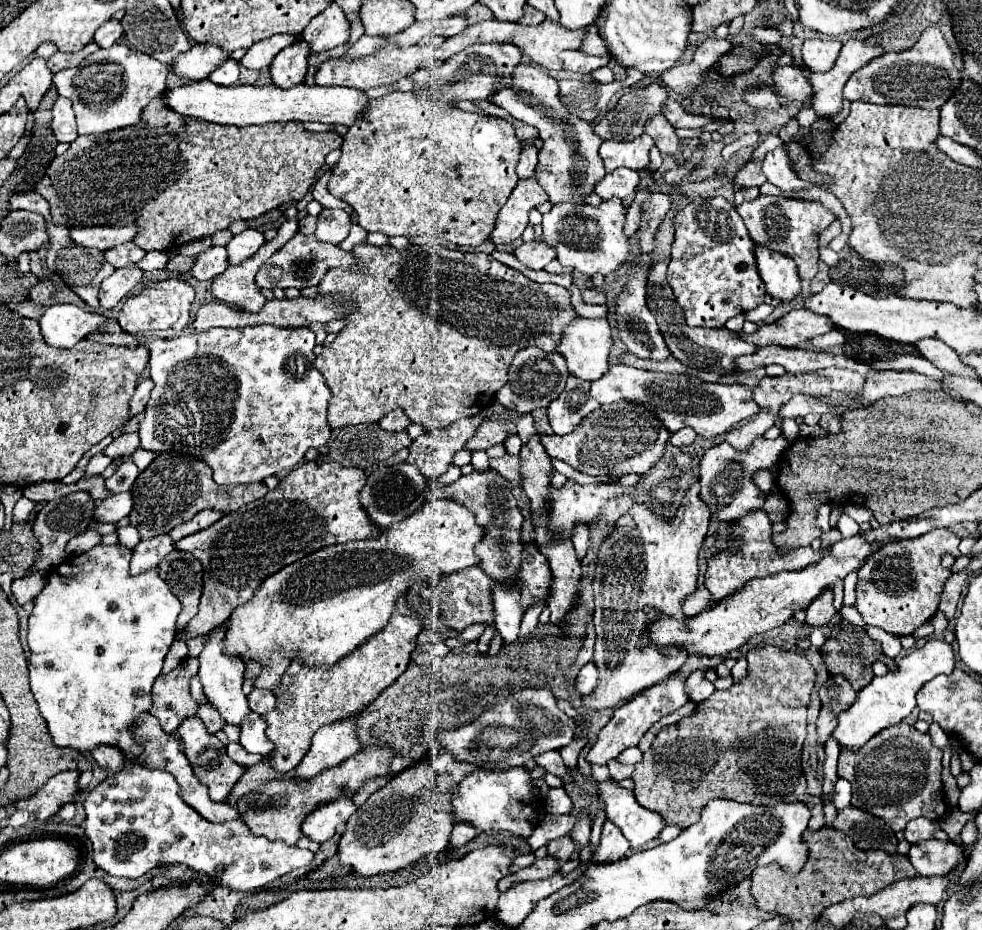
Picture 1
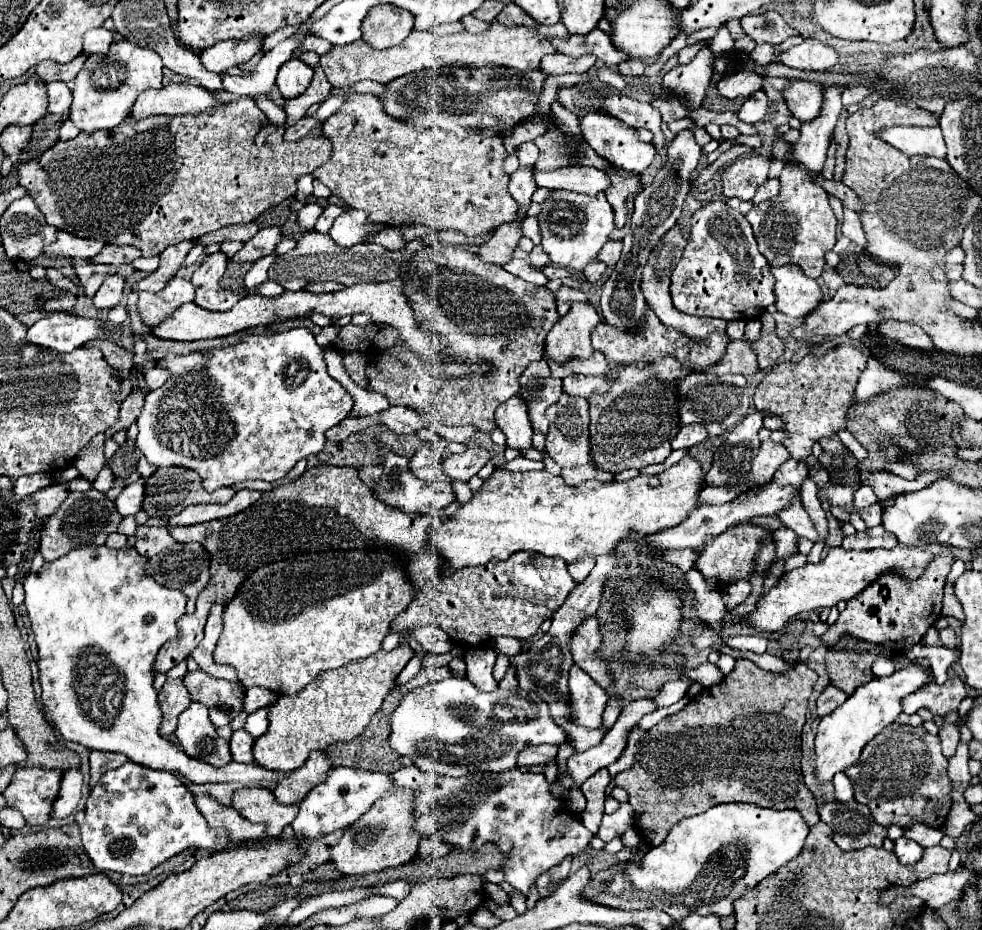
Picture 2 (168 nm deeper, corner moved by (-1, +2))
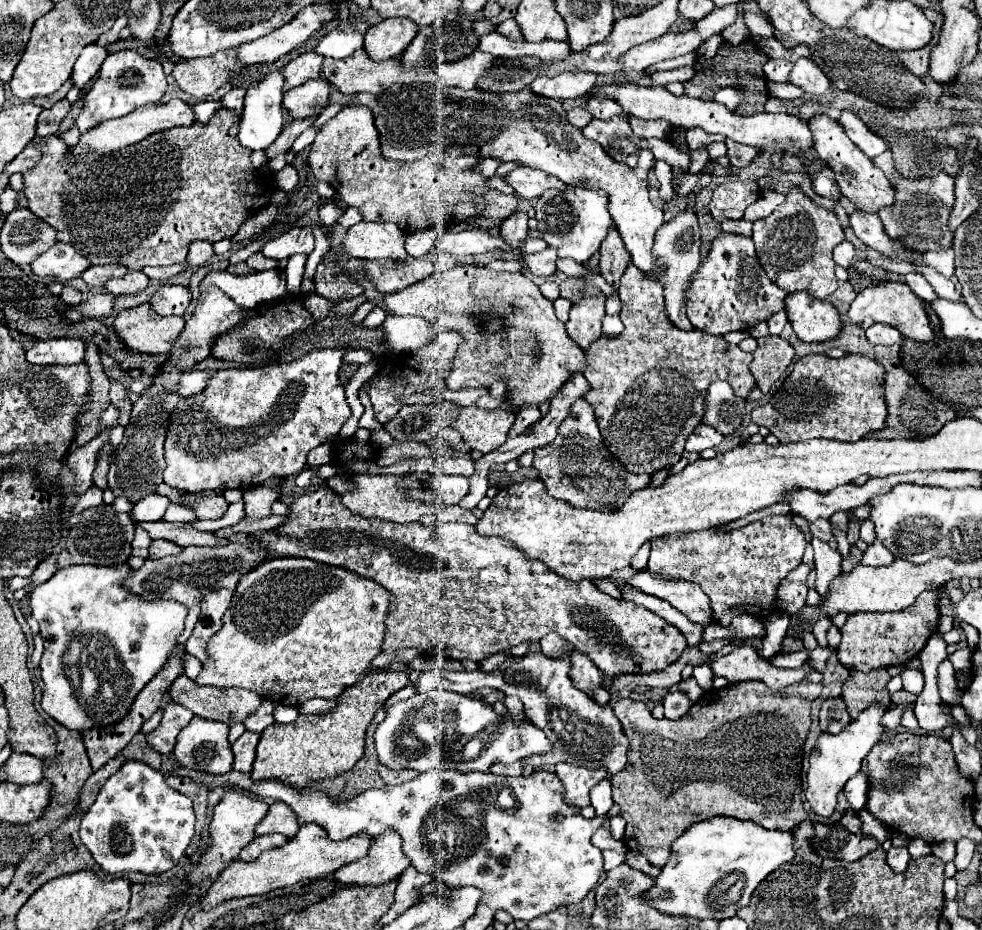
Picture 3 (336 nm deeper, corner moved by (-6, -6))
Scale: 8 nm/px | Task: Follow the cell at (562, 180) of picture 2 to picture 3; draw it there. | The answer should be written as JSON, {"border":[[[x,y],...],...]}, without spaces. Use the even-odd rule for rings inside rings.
{"border":[[[520,166],[512,170],[510,174],[506,174],[506,180],[520,198],[540,198],[550,188],[568,190],[568,184],[564,184],[560,178],[528,166]]]}

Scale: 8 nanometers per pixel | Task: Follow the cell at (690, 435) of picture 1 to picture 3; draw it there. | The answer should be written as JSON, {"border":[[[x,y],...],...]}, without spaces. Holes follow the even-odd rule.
{"border":[[[696,426],[692,436],[686,440],[686,450],[688,452],[702,452],[706,448],[714,448],[724,440],[724,436],[720,436],[716,430],[712,430],[712,426]]]}

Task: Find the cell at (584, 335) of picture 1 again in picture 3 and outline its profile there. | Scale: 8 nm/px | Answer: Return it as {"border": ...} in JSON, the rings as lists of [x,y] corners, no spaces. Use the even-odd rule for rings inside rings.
{"border":[[[582,298],[570,310],[570,320],[566,322],[568,336],[582,348],[588,350],[592,340],[602,334],[604,318],[604,298]]]}

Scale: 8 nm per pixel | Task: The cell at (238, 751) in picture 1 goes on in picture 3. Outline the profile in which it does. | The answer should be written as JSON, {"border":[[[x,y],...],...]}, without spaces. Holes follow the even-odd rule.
{"border":[[[244,732],[234,744],[234,770],[238,772],[250,772],[256,756],[256,744],[258,744],[258,734],[254,732]]]}

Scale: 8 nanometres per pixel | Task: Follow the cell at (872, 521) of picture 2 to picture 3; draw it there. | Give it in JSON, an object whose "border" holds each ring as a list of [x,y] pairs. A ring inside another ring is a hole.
{"border":[[[850,516],[850,521],[858,522],[858,526],[860,526],[860,538],[864,538],[866,544],[870,544],[872,538],[876,538],[876,534],[874,534],[874,522],[872,520],[868,520],[868,518],[860,520],[860,518]]]}

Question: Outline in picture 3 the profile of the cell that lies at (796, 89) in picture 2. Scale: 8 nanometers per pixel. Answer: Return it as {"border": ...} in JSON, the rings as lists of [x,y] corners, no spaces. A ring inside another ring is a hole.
{"border":[[[814,114],[808,120],[808,126],[814,136],[814,152],[818,154],[820,160],[824,160],[836,174],[836,182],[840,192],[856,204],[858,210],[866,212],[878,212],[882,206],[890,206],[894,202],[894,190],[888,178],[884,176],[882,170],[878,170],[872,160],[846,136],[844,128],[840,126],[838,120],[832,120],[826,114]]]}

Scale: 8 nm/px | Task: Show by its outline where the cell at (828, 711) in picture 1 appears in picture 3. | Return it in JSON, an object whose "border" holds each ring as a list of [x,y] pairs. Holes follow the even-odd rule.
{"border":[[[842,698],[824,700],[824,704],[820,708],[820,728],[824,732],[836,734],[836,732],[840,732],[840,728],[844,728],[844,724],[848,724],[848,720],[850,720],[850,714],[848,714]]]}

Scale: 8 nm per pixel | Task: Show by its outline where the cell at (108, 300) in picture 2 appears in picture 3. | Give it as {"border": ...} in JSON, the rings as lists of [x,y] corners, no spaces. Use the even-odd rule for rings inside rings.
{"border":[[[96,294],[96,296],[90,296],[88,300],[84,300],[82,304],[78,304],[76,310],[84,318],[106,318],[106,316],[112,316],[114,302],[116,302],[114,294]]]}

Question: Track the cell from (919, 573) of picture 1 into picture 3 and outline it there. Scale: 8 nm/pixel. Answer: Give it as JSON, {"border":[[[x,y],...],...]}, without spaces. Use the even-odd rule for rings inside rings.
{"border":[[[938,590],[922,592],[916,602],[902,612],[858,612],[856,616],[848,616],[846,624],[840,628],[842,642],[836,648],[838,660],[848,670],[870,672],[874,668],[888,666],[904,666],[914,660],[924,648],[926,640],[936,632],[940,610],[938,610]]]}

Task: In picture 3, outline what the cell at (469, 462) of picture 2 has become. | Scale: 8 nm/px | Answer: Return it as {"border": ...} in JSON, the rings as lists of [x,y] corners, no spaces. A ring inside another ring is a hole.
{"border":[[[434,476],[430,484],[436,498],[444,504],[458,504],[468,494],[468,478],[464,476]]]}

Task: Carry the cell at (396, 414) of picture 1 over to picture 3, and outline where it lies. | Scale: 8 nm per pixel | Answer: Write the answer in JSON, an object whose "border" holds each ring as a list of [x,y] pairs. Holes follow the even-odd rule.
{"border":[[[444,400],[440,404],[404,406],[390,422],[384,424],[384,430],[390,432],[394,440],[432,440],[442,428],[450,426],[454,406],[456,402],[450,400]]]}

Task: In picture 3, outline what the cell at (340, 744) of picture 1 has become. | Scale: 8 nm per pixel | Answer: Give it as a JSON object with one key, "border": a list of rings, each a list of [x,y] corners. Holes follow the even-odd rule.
{"border":[[[274,802],[268,810],[268,816],[264,816],[264,820],[256,826],[256,836],[280,832],[286,838],[294,838],[298,834],[298,828],[300,826],[292,808],[284,802]]]}

